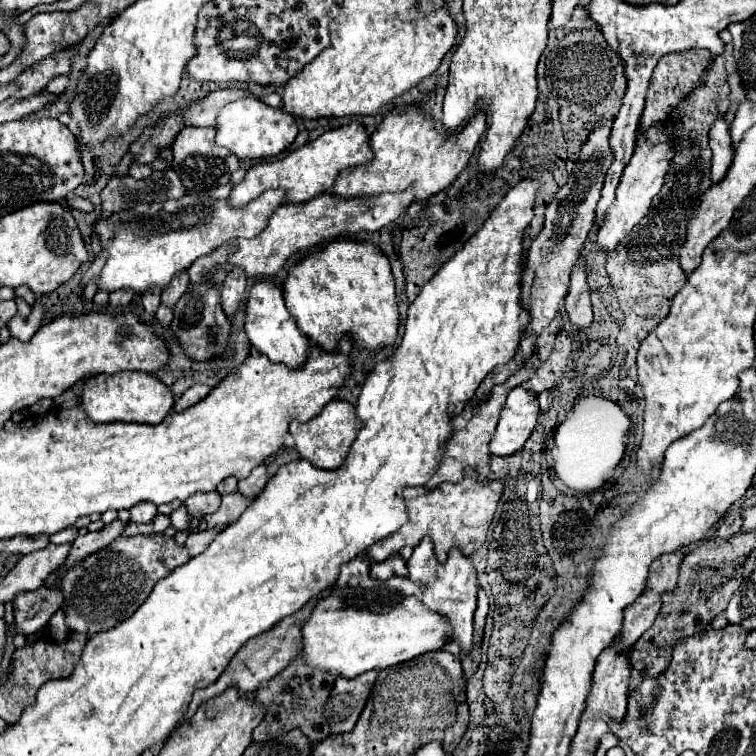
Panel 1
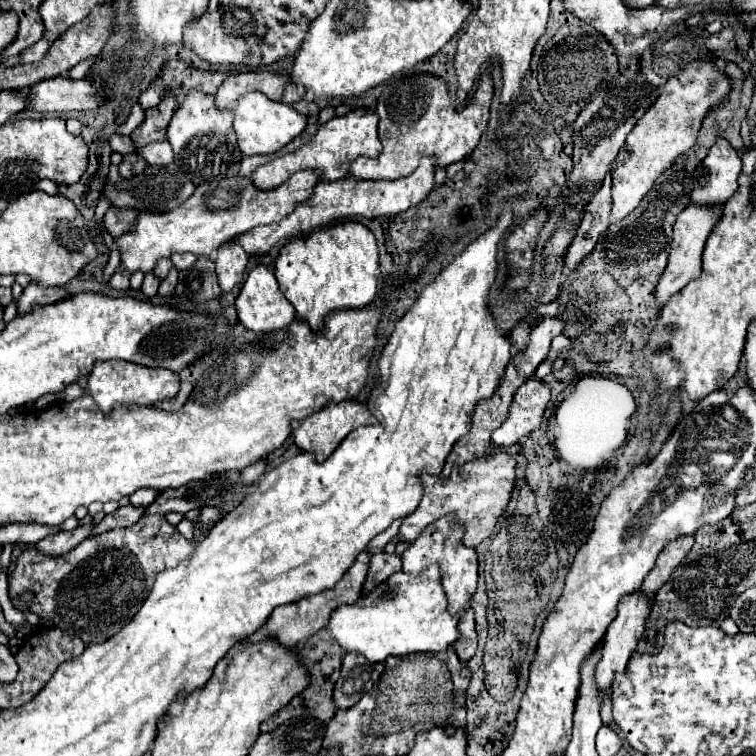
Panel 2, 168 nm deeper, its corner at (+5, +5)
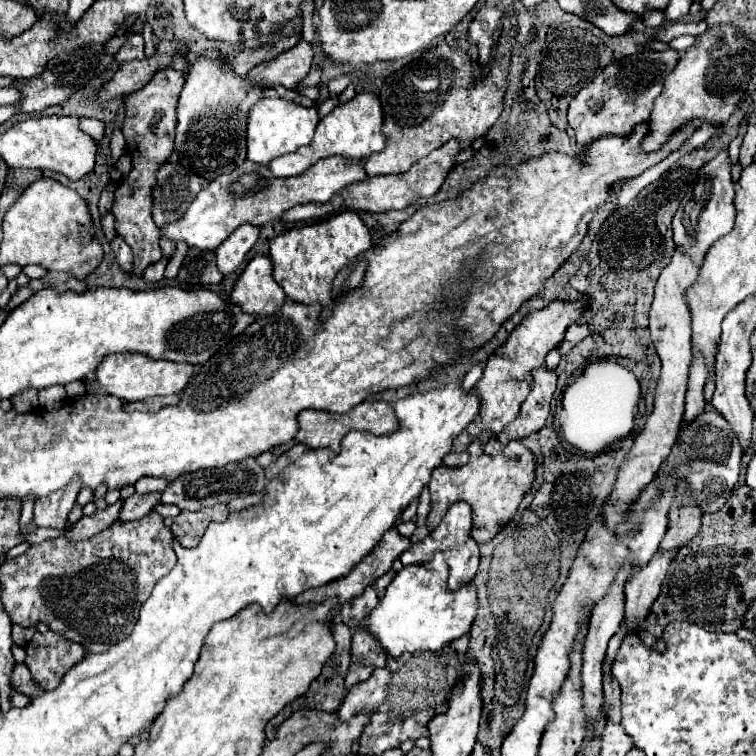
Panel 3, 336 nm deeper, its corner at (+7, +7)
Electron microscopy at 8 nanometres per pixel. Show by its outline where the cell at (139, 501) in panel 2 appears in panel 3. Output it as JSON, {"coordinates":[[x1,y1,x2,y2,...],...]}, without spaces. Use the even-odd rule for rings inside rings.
{"coordinates":[[146,476,146,478,140,478,134,488,138,494,146,494,146,492,164,492,164,488,168,486,168,480,160,480,160,478,152,478,152,476]]}

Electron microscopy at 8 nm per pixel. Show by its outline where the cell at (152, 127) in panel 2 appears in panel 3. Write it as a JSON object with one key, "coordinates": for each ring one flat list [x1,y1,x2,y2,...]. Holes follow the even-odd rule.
{"coordinates":[[166,68,156,72,156,76,140,90,132,92,126,102,126,120,122,126,124,138,128,140,128,154,132,158,132,170,122,178,120,188,116,190,112,212,116,216,116,232,130,244,134,262,133,274,142,276,146,266,158,262,162,258,162,250,158,246,160,230,152,220,152,188,156,184,156,172,160,164,166,164,170,154,174,152,174,128,176,128,176,104,186,82,184,72,174,68]]}

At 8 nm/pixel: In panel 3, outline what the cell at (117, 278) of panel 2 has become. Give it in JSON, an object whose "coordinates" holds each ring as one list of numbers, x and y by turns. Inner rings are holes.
{"coordinates":[[116,234,116,238,110,242,110,246,112,246,112,250,114,250,114,256,116,256,120,268,122,268,124,272,132,272,132,250,130,250,130,246,124,242,124,238]]}

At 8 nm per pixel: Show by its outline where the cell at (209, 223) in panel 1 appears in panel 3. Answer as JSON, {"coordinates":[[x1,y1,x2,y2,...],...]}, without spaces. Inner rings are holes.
{"coordinates":[[344,156,318,160,312,168,292,178,276,178,272,176,268,166,246,160,234,172,218,176,214,182,210,182,210,186,204,188,192,200,190,208,178,222,172,222,162,228,162,236,176,242,184,240,188,246,200,250,216,250,222,244,222,240,226,240,240,224,262,226,266,222,280,218,286,210,290,210,296,204,326,202,340,188,346,188,348,184,366,178,368,174,364,172,362,160,344,160]]}

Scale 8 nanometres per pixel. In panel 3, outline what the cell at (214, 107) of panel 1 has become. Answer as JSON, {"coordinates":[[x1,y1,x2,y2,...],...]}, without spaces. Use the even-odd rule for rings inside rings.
{"coordinates":[[300,40,298,46,252,68,248,72,248,78,252,82,264,82,266,88,274,88,280,84,284,88,296,90,298,82,308,74,312,66,312,58,314,58,312,44]]}

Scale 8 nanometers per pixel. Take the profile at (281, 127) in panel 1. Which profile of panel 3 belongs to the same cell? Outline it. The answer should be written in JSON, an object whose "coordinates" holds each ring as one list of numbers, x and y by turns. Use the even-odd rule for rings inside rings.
{"coordinates":[[280,96,262,98,252,108,248,118,248,160,258,164,270,164,278,156,284,156,284,154,296,152,302,146,308,146,314,138,314,130,318,122,320,122,320,116,316,106,304,108]]}

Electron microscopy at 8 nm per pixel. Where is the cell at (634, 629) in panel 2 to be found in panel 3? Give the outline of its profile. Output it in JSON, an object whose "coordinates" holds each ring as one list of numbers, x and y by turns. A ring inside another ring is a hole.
{"coordinates":[[658,552,652,556,652,564,648,564,648,568,640,568,640,572,634,572,626,582,626,622,630,634,636,632,638,624,646,618,652,602,658,598,668,564,674,556,676,552]]}

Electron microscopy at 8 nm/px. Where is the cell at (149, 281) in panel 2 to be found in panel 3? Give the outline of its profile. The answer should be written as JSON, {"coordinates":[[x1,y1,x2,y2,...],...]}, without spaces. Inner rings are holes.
{"coordinates":[[162,256,160,262,156,262,156,264,152,264,152,266,148,266,148,268,144,270,144,278,146,278,148,282,158,282,158,280,164,276,166,264,168,264,168,258]]}

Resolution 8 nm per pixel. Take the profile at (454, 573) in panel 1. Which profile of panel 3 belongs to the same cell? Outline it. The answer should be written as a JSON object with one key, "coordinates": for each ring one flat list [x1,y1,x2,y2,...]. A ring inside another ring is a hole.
{"coordinates":[[456,502,450,506,438,528,430,531,425,537,432,536,437,551,448,554,450,578,448,586,458,590,462,584,470,582,478,570,480,552,478,544,470,538,472,528,472,508,466,502]]}

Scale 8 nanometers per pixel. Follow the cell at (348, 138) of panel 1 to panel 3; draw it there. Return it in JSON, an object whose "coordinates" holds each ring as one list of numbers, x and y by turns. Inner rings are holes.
{"coordinates":[[360,92,352,100,338,104,334,108,334,112,326,114,320,120,310,146,302,146,292,154,272,160,270,170,278,178,288,178,288,176,302,174,306,168,316,164,320,158,328,158,334,154,348,156,348,158,368,158,374,152,382,152,386,146,386,136,382,132,382,126,384,126,382,118,384,118,384,114,382,114,382,106,380,106,378,96,372,92]]}

